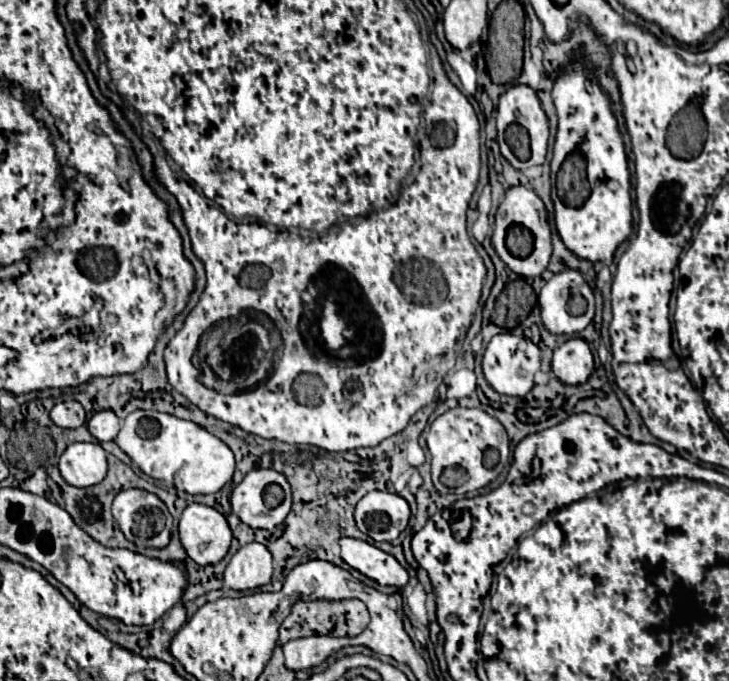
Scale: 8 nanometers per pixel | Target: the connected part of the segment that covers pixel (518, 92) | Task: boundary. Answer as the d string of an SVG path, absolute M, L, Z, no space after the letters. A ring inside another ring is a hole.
M511 86L501 98L499 98L499 106L497 106L497 136L499 136L499 146L501 146L501 154L507 158L507 162L515 168L515 170L527 170L533 166L541 166L545 162L547 156L547 142L549 142L549 120L541 108L541 102L537 98L537 94L529 88L529 86ZM509 124L521 124L531 138L531 158L527 162L521 162L513 156L513 152L509 150L509 146L503 140L503 132Z

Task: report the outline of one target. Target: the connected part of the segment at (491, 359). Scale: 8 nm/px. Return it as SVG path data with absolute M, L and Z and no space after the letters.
M503 332L503 334L493 336L493 340L485 348L483 374L485 374L487 382L489 382L489 386L493 390L497 390L499 394L525 396L533 388L533 376L539 370L539 360L541 360L539 348L531 340L527 340L523 336Z

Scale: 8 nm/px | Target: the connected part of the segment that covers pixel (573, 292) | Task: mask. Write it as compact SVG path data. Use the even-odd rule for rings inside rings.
M565 270L565 272L555 274L543 286L543 290L539 292L539 308L541 308L541 320L551 334L573 336L577 332L583 332L595 316L593 290L589 288L585 278L577 270ZM581 300L585 300L585 302L581 302Z

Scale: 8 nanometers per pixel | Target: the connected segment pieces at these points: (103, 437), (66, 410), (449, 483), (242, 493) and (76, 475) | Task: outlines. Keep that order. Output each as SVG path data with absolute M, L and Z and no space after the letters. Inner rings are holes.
M97 412L87 422L87 428L99 442L109 442L109 440L117 438L121 424L119 424L119 418L113 412Z
M73 400L61 402L61 404L53 406L53 410L51 410L51 420L53 420L59 428L69 428L69 430L79 428L79 426L83 426L83 424L87 422L85 410L81 408L79 402L73 402Z
M451 408L441 414L429 430L427 446L431 452L433 484L443 494L443 486L453 494L463 496L493 482L509 458L509 440L503 424L479 408ZM447 468L463 468L459 476L443 476Z
M255 468L243 478L241 484L235 486L231 494L231 506L233 506L233 512L239 516L239 520L245 522L247 526L273 530L279 524L283 524L285 516L291 512L291 486L285 480L285 476L279 472Z
M97 442L71 444L59 460L59 472L75 488L95 486L107 476L107 454Z

